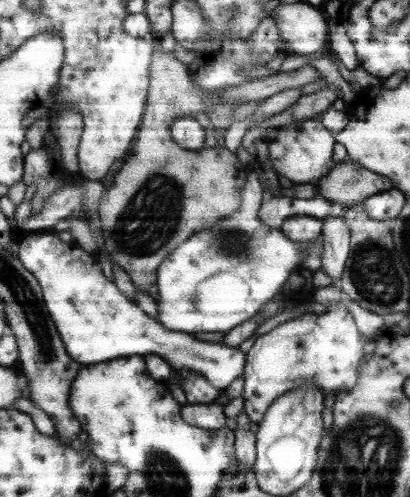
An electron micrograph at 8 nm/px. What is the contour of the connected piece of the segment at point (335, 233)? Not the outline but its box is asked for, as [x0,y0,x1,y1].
[322,215,351,286]

